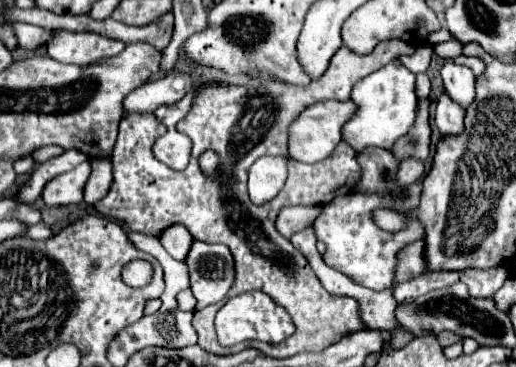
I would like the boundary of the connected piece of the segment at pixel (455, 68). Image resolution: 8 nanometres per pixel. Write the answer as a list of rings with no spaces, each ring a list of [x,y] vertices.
[[[452,59],[442,65],[440,73],[446,93],[466,109],[474,101],[474,73],[468,67],[456,65]]]

